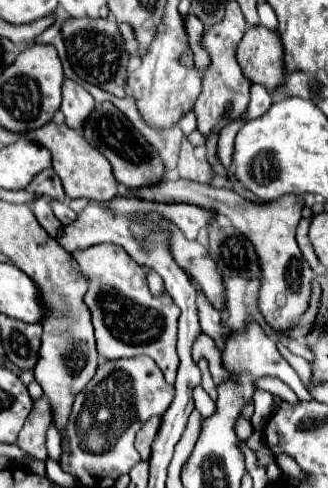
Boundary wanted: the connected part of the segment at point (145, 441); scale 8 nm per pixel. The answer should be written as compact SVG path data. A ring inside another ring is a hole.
M151 417L150 421L138 431L138 435L136 435L136 449L138 449L138 453L140 453L142 457L148 457L150 445L152 445L152 441L154 441L154 437L156 437L159 427L160 426L154 424L154 419Z

